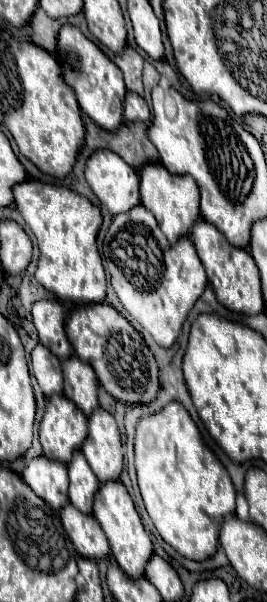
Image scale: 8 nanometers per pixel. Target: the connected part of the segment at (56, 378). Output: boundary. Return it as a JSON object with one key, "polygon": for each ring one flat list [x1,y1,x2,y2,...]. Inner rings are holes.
{"polygon":[[38,345,32,351,32,371,46,397,62,393,62,371,60,361,44,345]]}

